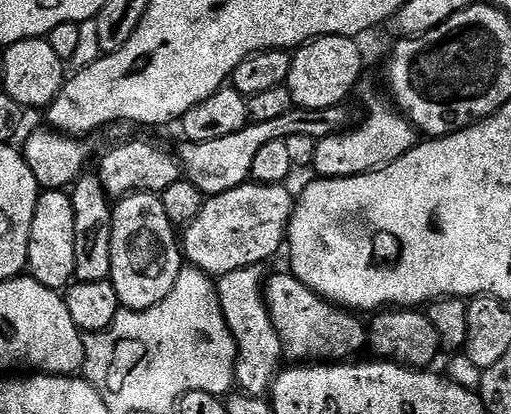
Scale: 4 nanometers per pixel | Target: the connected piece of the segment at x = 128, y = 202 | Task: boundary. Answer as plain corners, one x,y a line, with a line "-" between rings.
155,193
125,195
111,213
111,273
113,289
128,311
144,311
169,297
185,266
176,224
165,217
165,205

